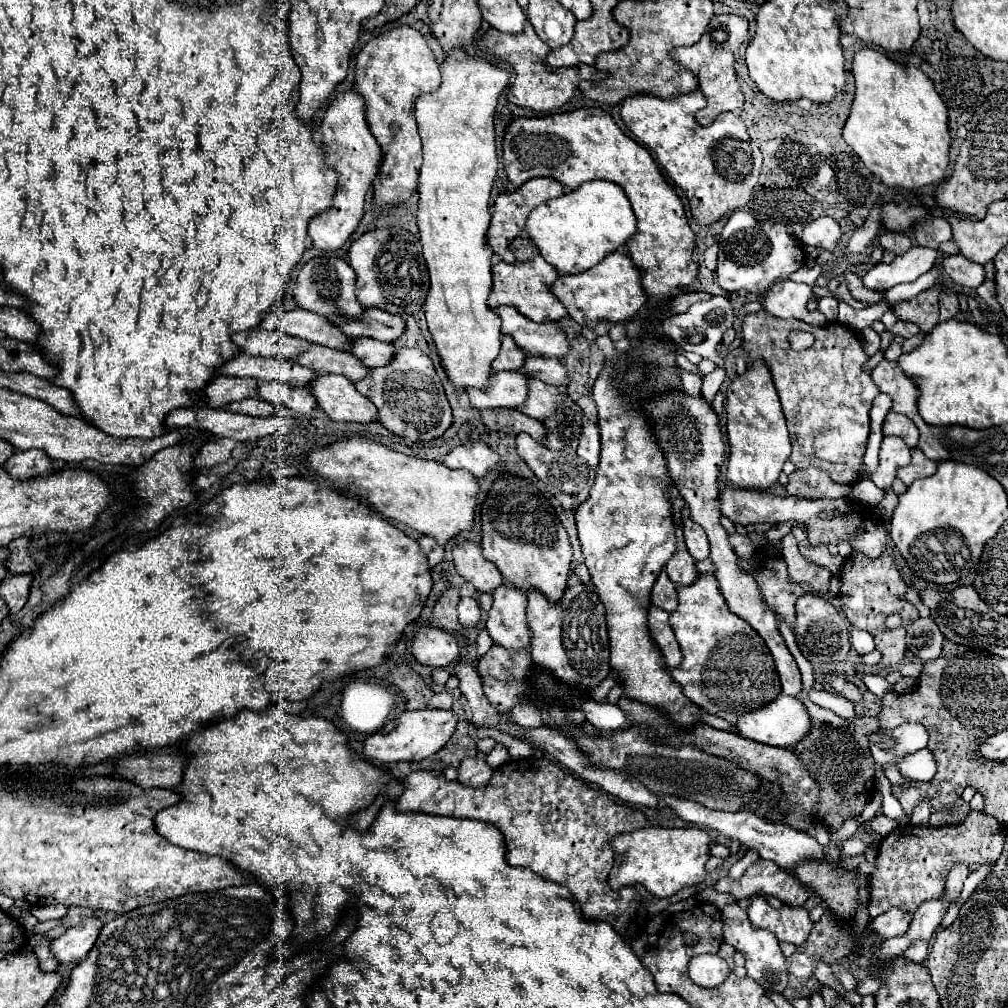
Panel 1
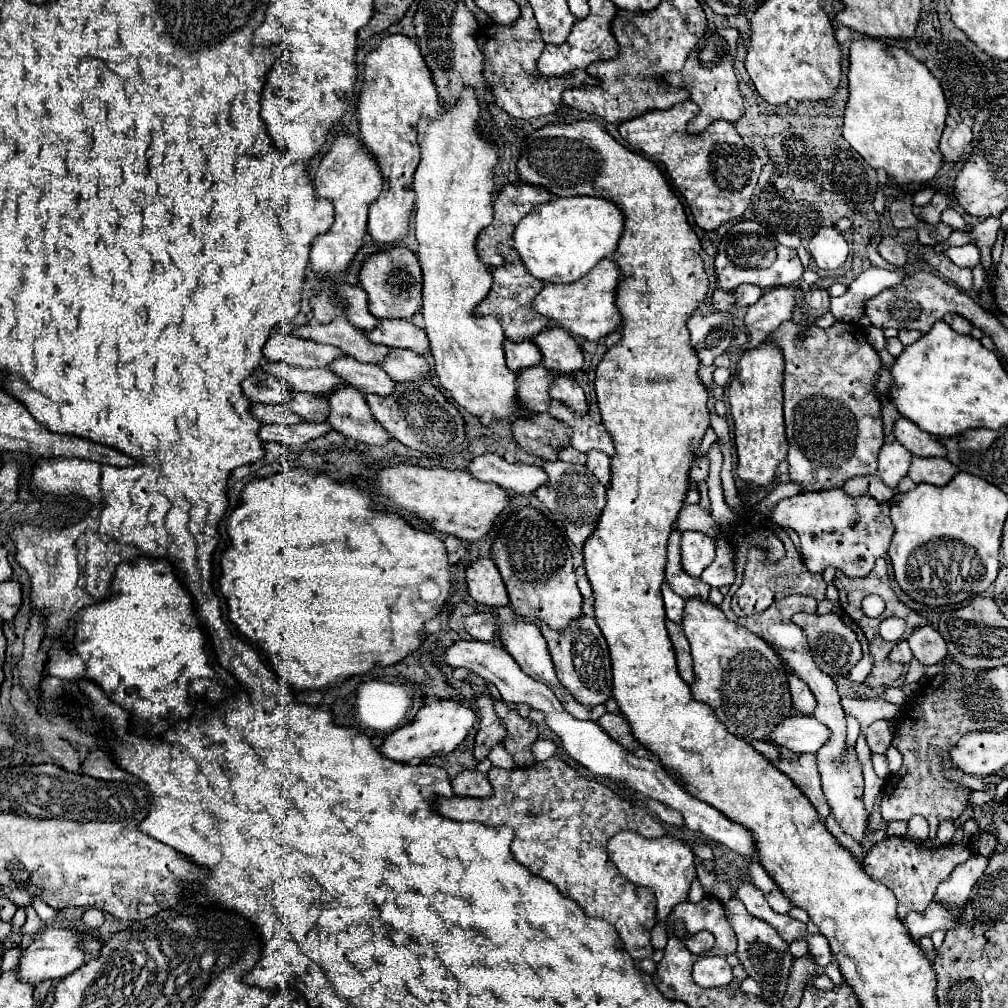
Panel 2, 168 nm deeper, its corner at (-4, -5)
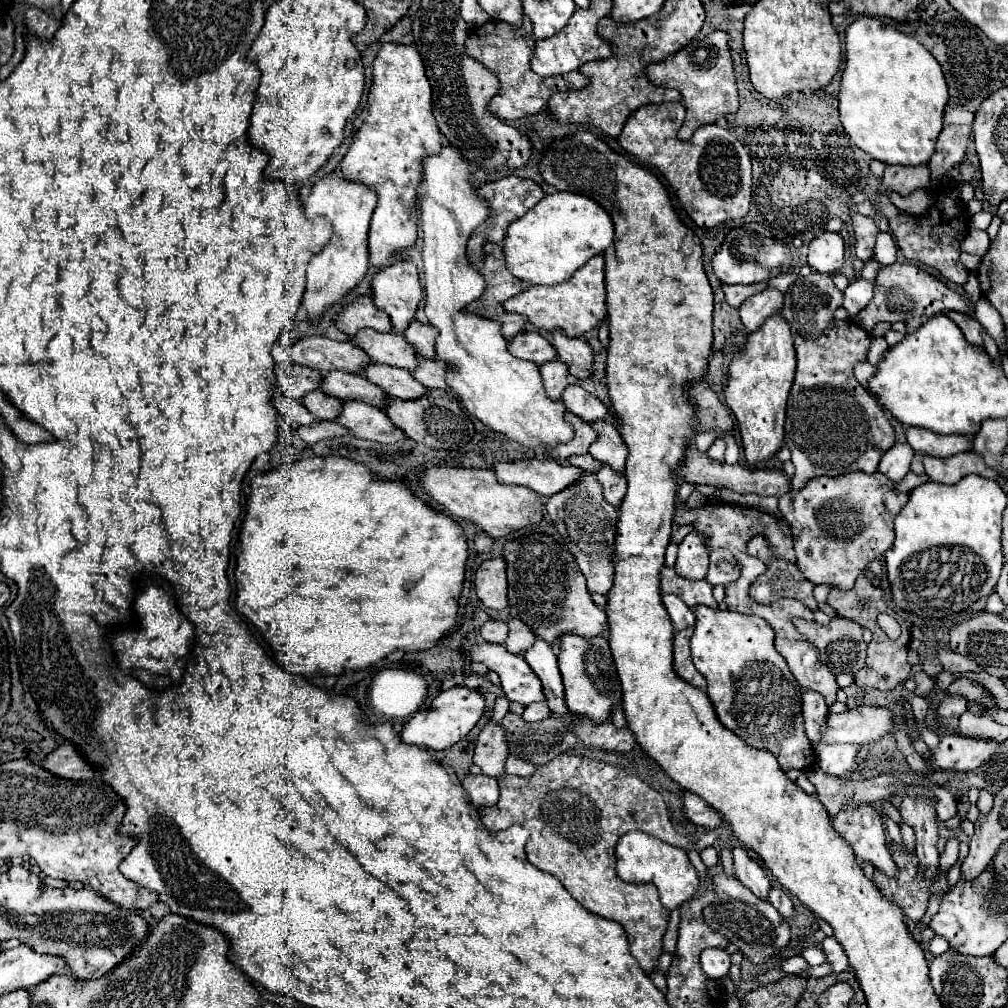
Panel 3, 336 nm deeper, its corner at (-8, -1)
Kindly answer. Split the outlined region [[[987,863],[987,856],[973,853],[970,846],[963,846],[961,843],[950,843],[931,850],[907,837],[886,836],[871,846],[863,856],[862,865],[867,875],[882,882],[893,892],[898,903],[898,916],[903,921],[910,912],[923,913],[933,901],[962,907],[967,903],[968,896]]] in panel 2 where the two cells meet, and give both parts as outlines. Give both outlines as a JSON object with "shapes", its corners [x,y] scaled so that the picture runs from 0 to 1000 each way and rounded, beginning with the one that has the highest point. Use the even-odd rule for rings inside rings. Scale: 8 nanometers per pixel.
{"shapes":[[[[880,830],[867,836],[856,849],[856,862],[866,873],[875,875],[886,885],[890,896],[890,906],[894,914],[903,905],[916,906],[927,894],[929,881],[939,873],[950,857],[958,855],[965,848],[962,839],[945,836],[932,841],[918,842],[913,835],[900,830]]],[[[965,846],[958,855],[946,861],[939,873],[932,877],[927,894],[954,900],[959,896],[960,889],[971,870],[974,869],[979,856],[981,856],[979,849]]]]}

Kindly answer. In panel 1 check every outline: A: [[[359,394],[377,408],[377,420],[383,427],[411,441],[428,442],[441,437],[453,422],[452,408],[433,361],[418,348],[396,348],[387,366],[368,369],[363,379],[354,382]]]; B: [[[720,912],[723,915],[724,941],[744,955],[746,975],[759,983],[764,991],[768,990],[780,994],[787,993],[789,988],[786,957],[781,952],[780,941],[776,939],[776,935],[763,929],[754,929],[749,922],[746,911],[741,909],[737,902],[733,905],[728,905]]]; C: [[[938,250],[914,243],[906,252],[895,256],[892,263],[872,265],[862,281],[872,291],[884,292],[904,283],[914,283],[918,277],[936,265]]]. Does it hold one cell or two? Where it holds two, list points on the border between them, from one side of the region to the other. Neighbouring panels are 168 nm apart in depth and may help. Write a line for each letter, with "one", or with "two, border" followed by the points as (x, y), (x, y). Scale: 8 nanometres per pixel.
A: one
B: one
C: one

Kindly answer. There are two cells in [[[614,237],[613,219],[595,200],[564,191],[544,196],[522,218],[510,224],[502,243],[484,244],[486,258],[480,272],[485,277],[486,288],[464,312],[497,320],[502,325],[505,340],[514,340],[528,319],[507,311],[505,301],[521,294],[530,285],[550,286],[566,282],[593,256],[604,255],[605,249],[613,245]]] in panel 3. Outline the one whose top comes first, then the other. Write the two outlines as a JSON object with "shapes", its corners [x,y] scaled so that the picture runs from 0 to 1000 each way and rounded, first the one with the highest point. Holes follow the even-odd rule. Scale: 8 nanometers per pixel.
{"shapes":[[[[553,189],[551,192],[540,194],[518,216],[507,221],[498,241],[503,267],[509,274],[515,275],[515,278],[524,284],[546,284],[564,278],[568,271],[573,270],[588,254],[599,253],[600,247],[608,243],[609,235],[608,217],[595,202],[577,192]]],[[[483,240],[479,244],[479,248],[482,252],[482,256],[478,266],[476,266],[476,270],[479,272],[479,275],[481,275],[482,286],[475,296],[462,304],[460,310],[493,317],[498,322],[499,334],[501,334],[501,337],[507,338],[511,336],[511,333],[514,333],[516,329],[519,328],[521,321],[524,320],[524,316],[517,312],[512,312],[512,310],[503,309],[500,305],[500,301],[502,298],[506,298],[517,292],[517,290],[520,290],[520,288],[524,287],[525,284],[515,278],[515,275],[509,274],[508,270],[503,267],[499,241]]]]}

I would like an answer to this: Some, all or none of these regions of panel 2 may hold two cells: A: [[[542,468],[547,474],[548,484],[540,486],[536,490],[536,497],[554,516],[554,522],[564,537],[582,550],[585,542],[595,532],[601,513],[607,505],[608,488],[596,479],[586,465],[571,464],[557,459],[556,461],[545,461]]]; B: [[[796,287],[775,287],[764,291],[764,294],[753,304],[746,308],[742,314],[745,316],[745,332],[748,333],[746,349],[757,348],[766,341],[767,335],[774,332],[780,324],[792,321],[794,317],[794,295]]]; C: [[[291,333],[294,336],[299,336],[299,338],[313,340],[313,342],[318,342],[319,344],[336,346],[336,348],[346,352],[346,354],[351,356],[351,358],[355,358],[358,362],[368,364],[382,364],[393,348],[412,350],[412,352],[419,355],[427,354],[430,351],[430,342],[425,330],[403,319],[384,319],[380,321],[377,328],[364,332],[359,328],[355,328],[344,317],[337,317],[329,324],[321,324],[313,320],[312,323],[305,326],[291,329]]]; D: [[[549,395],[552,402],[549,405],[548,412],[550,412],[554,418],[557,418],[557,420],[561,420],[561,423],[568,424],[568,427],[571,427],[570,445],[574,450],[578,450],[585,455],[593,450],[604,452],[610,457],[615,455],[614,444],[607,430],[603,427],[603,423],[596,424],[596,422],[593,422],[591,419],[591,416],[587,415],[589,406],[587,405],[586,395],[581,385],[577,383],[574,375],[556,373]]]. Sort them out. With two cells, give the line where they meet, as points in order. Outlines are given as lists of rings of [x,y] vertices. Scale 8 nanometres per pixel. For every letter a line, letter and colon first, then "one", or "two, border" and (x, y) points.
A: one
B: one
C: two, border (366, 332), (366, 335), (374, 343), (382, 343), (392, 348)
D: two, border (552, 400), (561, 401), (579, 415), (586, 415)

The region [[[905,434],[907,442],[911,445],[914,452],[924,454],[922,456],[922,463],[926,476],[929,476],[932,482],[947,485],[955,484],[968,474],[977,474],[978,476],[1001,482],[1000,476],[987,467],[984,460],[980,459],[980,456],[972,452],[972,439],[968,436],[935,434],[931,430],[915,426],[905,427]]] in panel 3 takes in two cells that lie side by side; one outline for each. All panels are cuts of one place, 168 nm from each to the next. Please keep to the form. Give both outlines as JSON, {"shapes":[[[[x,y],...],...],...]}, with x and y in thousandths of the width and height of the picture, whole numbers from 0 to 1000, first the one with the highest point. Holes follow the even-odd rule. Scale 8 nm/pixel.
{"shapes":[[[[898,424],[900,438],[908,449],[927,454],[941,454],[952,448],[964,447],[964,436],[950,431],[937,432],[918,425]]],[[[964,447],[952,448],[941,452],[941,454],[927,454],[916,451],[915,459],[919,472],[931,480],[947,480],[960,470],[969,470],[993,478],[992,472],[979,463],[976,456]]]]}

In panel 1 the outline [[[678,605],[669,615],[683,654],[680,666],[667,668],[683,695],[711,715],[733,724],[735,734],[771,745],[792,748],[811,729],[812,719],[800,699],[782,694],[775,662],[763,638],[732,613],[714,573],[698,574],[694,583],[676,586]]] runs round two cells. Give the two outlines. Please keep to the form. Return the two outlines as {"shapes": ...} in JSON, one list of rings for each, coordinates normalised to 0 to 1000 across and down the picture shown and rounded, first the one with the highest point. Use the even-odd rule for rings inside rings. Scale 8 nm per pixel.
{"shapes":[[[[708,568],[692,569],[688,578],[671,581],[673,600],[664,610],[678,649],[675,661],[662,663],[678,689],[705,709],[725,718],[734,709],[757,702],[776,688],[769,657],[757,633],[726,608]]],[[[775,688],[770,693],[766,693],[764,697],[760,697],[757,702],[734,709],[727,718],[729,728],[751,735],[751,737],[758,737],[758,739],[785,743],[786,740],[796,735],[805,723],[806,713],[799,701],[794,693]]]]}

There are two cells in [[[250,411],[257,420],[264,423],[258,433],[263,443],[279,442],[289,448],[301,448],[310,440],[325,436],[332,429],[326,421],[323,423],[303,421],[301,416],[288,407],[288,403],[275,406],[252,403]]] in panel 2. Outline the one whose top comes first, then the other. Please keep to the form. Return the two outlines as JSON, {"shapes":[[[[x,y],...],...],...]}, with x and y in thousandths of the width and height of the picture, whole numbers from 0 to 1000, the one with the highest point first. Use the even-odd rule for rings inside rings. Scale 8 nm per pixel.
{"shapes":[[[[250,400],[248,408],[255,417],[259,417],[262,421],[293,422],[301,418],[299,413],[293,411],[293,409],[286,404],[286,400],[273,401],[273,403]]],[[[299,418],[293,422],[262,421],[257,426],[256,432],[261,439],[277,438],[287,444],[299,444],[308,437],[322,433],[328,426],[323,418],[320,420]]]]}

